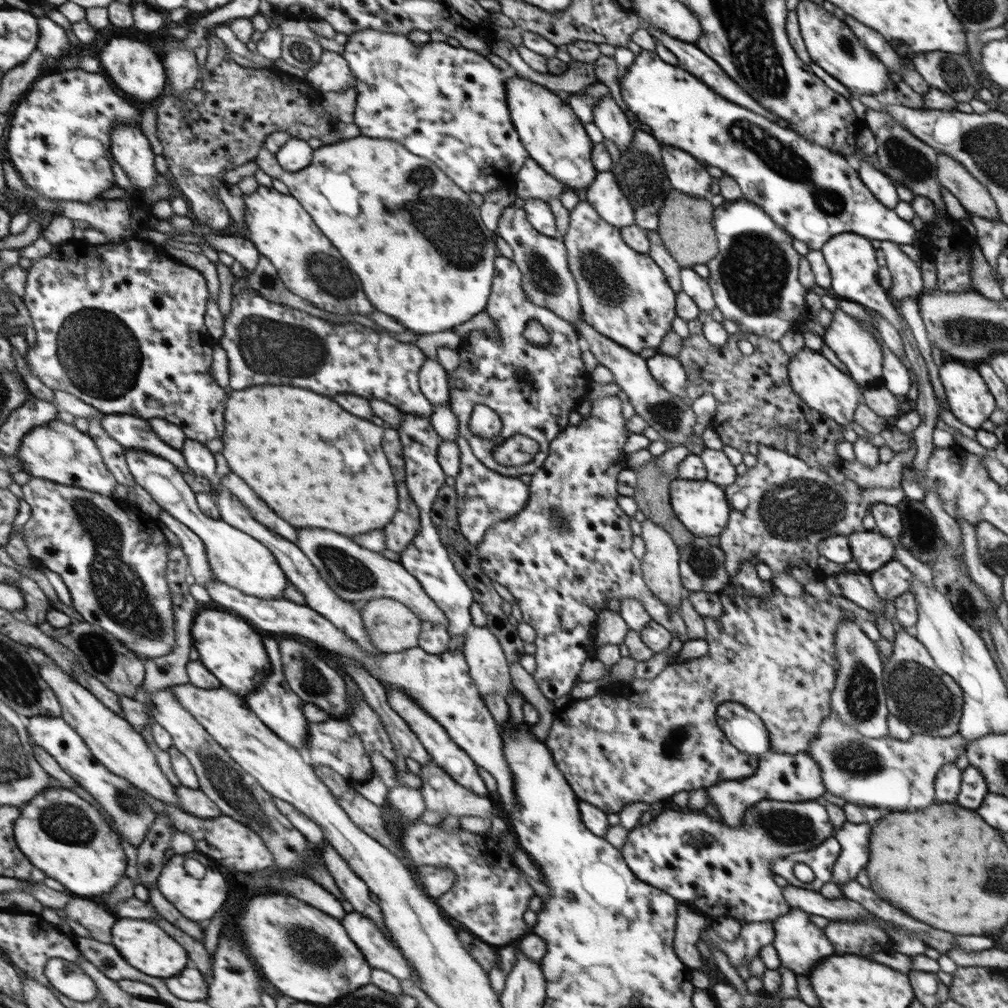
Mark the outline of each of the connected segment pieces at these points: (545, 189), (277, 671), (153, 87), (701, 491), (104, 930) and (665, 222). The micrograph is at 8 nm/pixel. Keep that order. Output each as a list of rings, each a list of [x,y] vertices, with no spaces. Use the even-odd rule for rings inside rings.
[[[532,158],[526,160],[520,173],[517,175],[515,194],[520,199],[539,199],[548,203],[551,199],[558,199],[566,191],[566,187],[558,182],[548,171],[544,171]]]
[[[270,636],[264,640],[266,649],[272,658],[273,674],[259,687],[259,690],[252,691],[250,695],[246,696],[247,701],[258,713],[258,716],[261,716],[261,719],[269,724],[270,728],[273,728],[274,732],[277,732],[283,740],[300,751],[305,750],[310,737],[310,720],[306,718],[307,702],[291,690],[291,685],[286,677],[284,656],[282,656],[279,640],[274,640]]]
[[[112,38],[101,51],[101,62],[107,76],[125,95],[130,95],[142,102],[156,100],[164,94],[168,86],[168,69],[164,66],[160,54],[152,50],[150,44],[138,38]]]
[[[676,478],[669,485],[669,492],[672,495],[673,511],[690,532],[695,536],[706,538],[718,536],[728,526],[729,515],[732,514],[725,488],[704,480],[686,480]]]
[[[72,898],[72,902],[66,905],[66,912],[69,918],[77,921],[82,926],[87,928],[91,932],[91,936],[99,941],[114,944],[114,936],[112,936],[112,928],[116,926],[118,922],[118,916],[114,916],[112,912],[106,907],[106,910],[102,908],[102,903],[96,904],[96,902],[90,902],[90,900],[84,900],[84,898]]]
[[[672,189],[667,195],[663,208],[659,213],[659,227],[665,247],[676,258],[681,266],[694,267],[697,264],[706,265],[718,254],[716,231],[712,228],[712,206],[707,199],[691,198],[678,190]]]

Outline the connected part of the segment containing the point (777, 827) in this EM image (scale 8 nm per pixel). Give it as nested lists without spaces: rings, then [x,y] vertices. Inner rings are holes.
[[[764,799],[746,809],[746,816],[740,825],[728,827],[722,819],[713,821],[704,809],[658,810],[649,824],[639,824],[628,833],[624,846],[620,848],[629,868],[645,884],[662,889],[677,897],[700,914],[714,918],[732,917],[743,924],[748,922],[774,923],[788,913],[788,902],[782,896],[782,888],[774,884],[774,871],[769,865],[772,860],[790,854],[805,853],[820,846],[834,835],[832,822],[828,818],[823,802],[804,800],[786,802]]]

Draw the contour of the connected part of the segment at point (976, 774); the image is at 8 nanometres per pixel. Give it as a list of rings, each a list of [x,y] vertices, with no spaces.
[[[968,765],[961,776],[961,788],[958,794],[958,804],[962,808],[976,810],[989,794],[989,785],[985,775],[974,765]]]

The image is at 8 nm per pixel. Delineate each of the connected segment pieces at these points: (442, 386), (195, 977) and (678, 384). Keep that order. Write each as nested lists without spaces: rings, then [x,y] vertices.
[[[426,357],[426,362],[421,368],[420,387],[434,406],[443,406],[453,395],[449,392],[448,374],[444,365],[429,357]]]
[[[188,966],[180,976],[167,979],[169,989],[182,1000],[206,1001],[210,998],[211,984],[196,966]]]
[[[656,352],[653,357],[646,359],[646,362],[650,374],[664,390],[668,390],[676,397],[684,397],[686,394],[686,374],[676,358]]]

